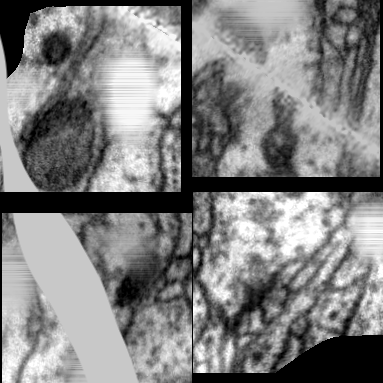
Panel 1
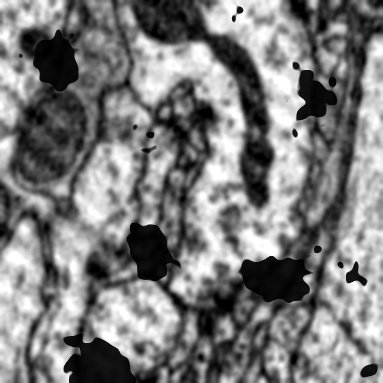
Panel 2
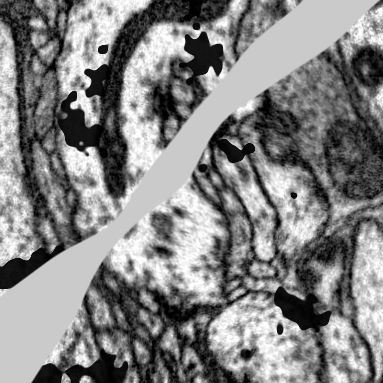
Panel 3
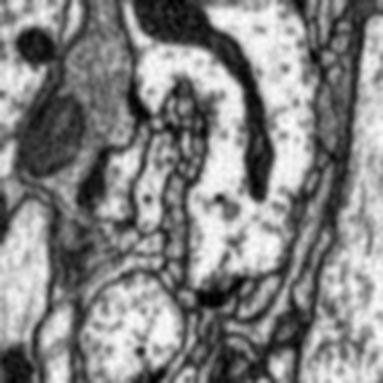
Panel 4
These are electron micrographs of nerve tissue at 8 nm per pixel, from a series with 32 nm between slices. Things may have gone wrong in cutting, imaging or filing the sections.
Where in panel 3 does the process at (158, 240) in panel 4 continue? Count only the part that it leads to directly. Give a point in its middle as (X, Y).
(260, 270)

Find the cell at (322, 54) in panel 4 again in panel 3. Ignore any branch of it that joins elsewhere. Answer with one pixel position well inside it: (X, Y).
(47, 54)

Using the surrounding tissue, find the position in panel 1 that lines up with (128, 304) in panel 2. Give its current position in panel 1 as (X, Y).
(161, 324)

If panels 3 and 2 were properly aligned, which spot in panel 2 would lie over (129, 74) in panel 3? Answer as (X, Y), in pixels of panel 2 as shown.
(233, 92)

